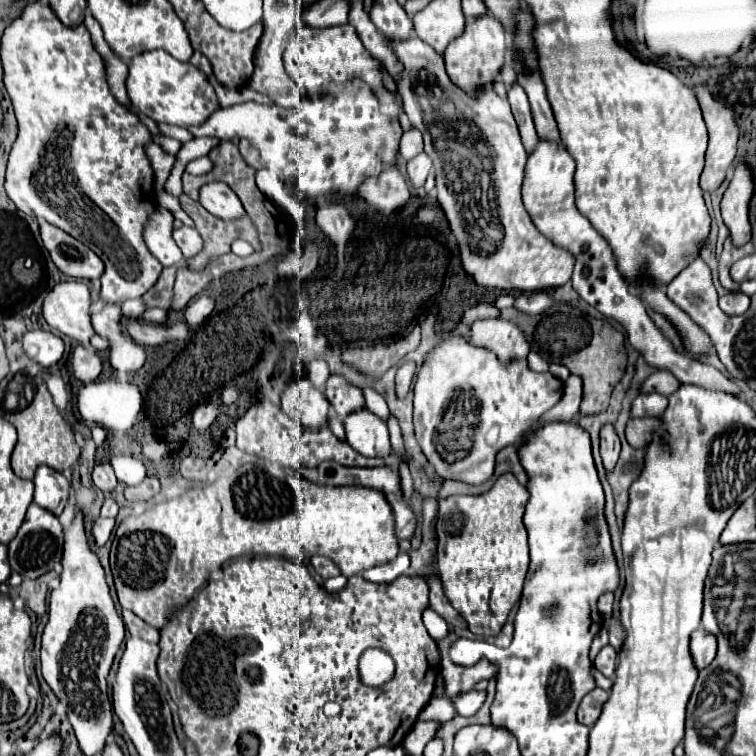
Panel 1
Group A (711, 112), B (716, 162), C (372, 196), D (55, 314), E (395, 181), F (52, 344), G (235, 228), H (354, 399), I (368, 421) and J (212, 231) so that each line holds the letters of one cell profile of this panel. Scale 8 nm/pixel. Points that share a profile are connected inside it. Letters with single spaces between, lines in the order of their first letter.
A B
C E
D
F
G J
H
I

